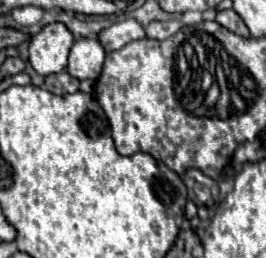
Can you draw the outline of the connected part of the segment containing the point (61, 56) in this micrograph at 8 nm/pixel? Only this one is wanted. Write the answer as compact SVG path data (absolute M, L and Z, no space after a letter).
M58 22L48 24L32 38L28 62L42 76L62 72L66 68L68 52L72 44L74 44L74 38L64 24L58 24Z

